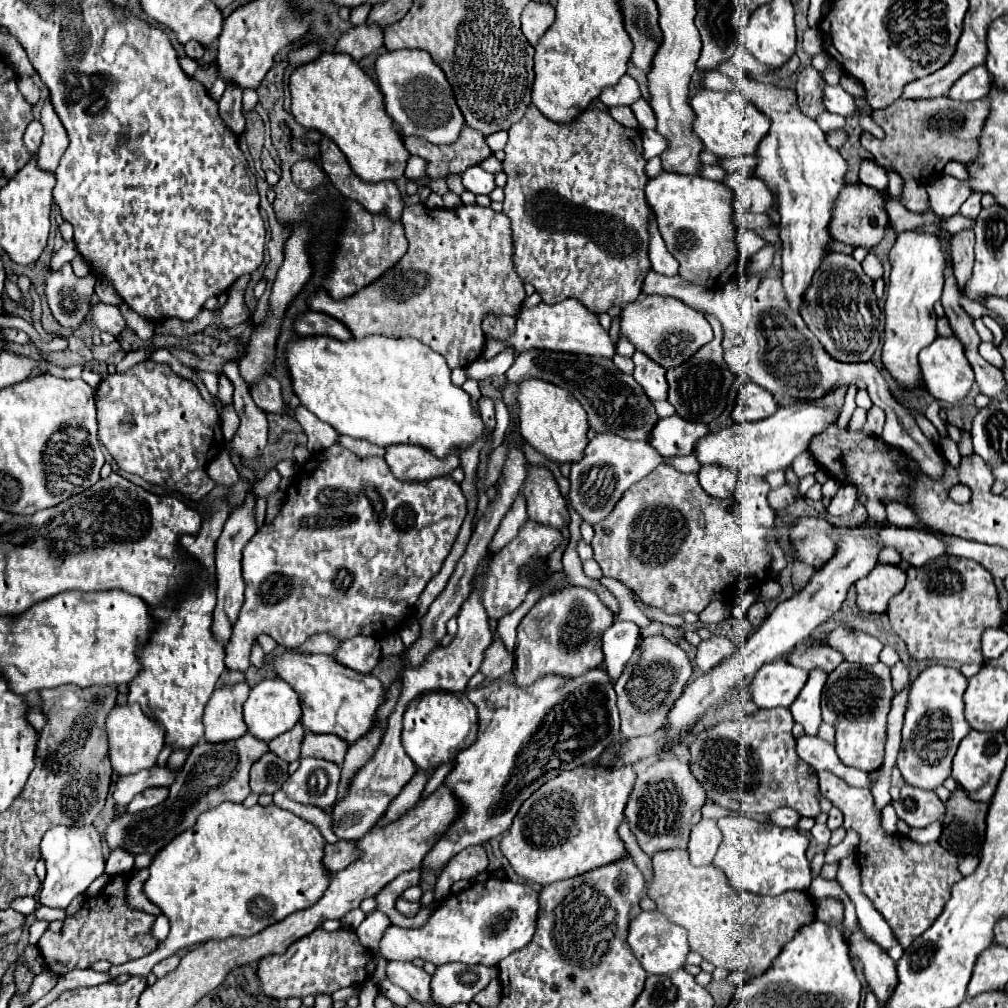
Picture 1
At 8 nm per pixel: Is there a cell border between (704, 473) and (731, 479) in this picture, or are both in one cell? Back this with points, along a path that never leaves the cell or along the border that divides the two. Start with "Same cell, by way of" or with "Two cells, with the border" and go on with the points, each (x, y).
Same cell, by way of (712, 489), (728, 476)

